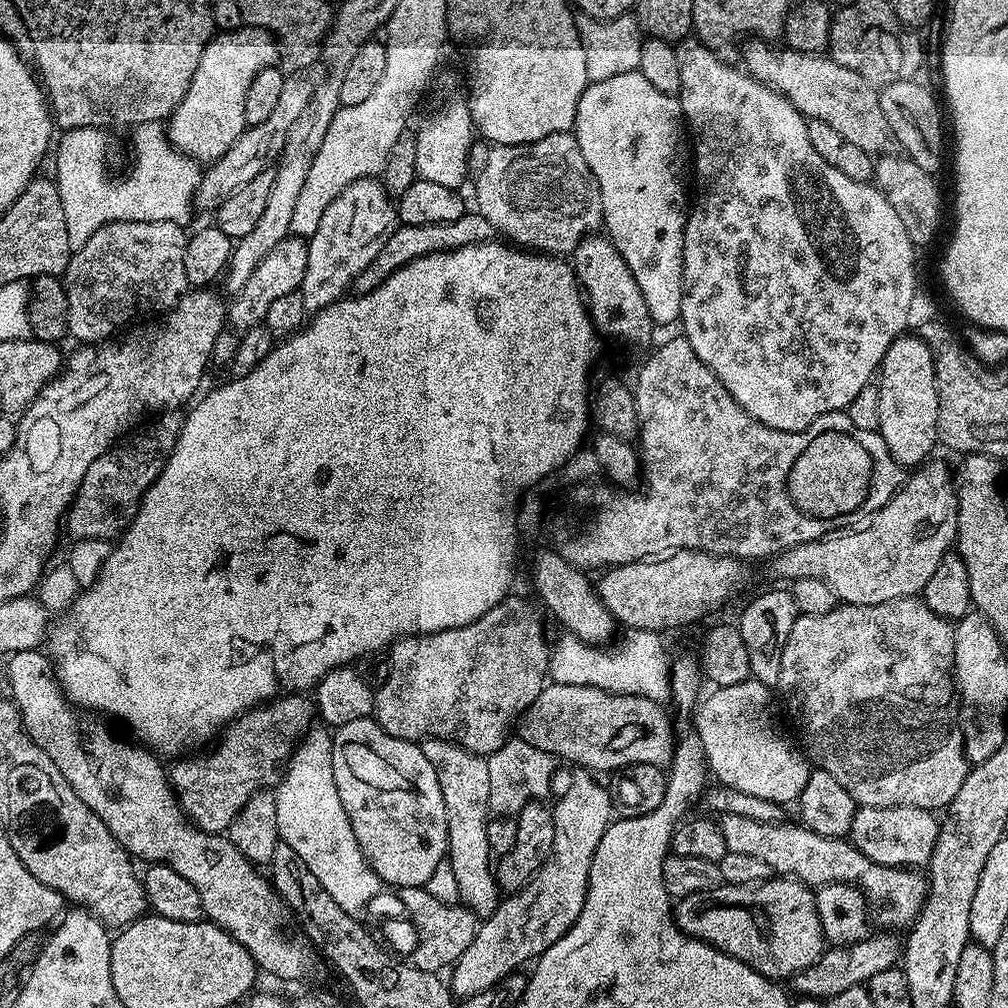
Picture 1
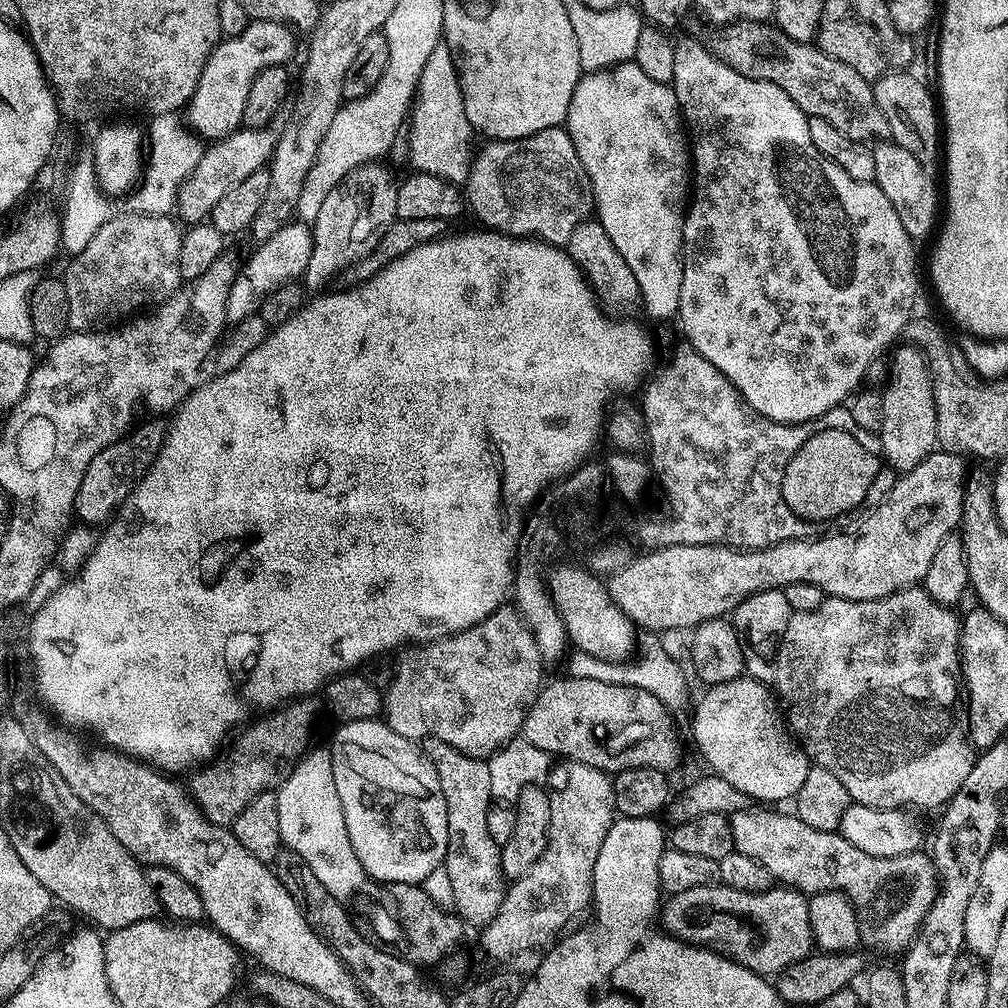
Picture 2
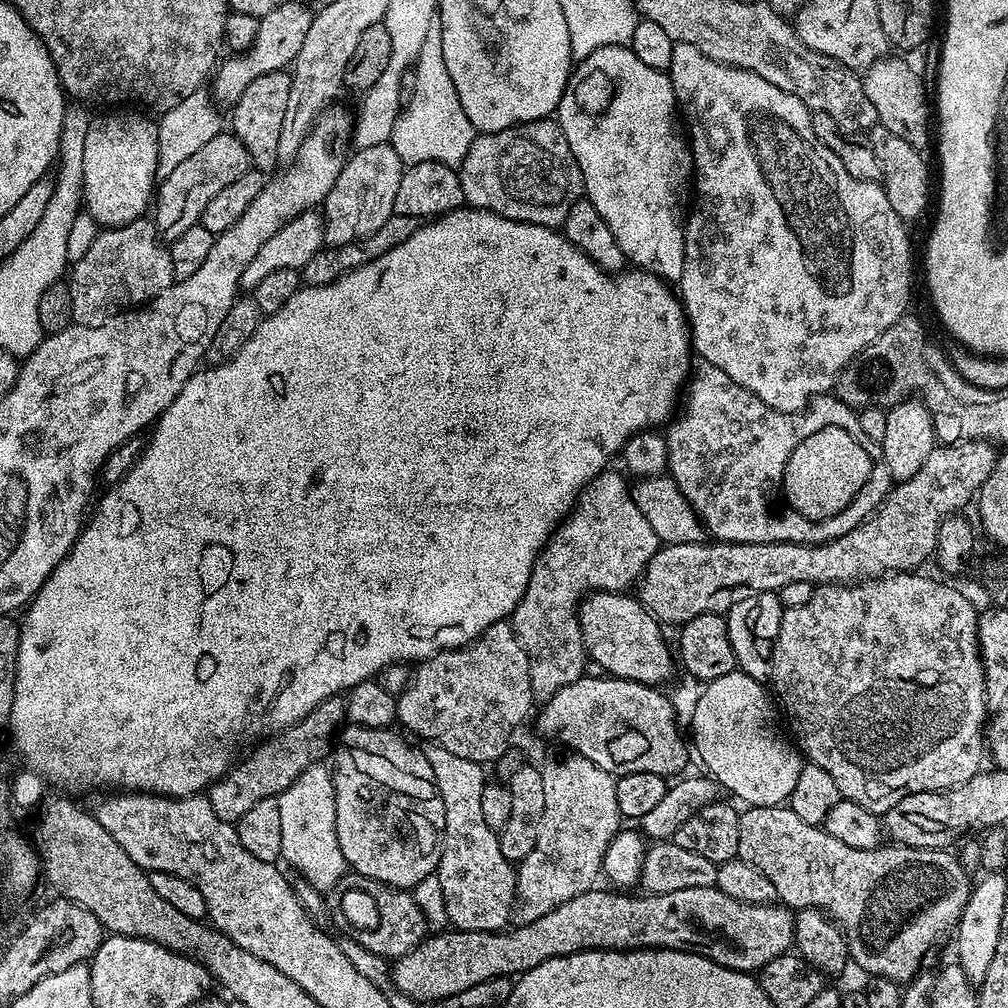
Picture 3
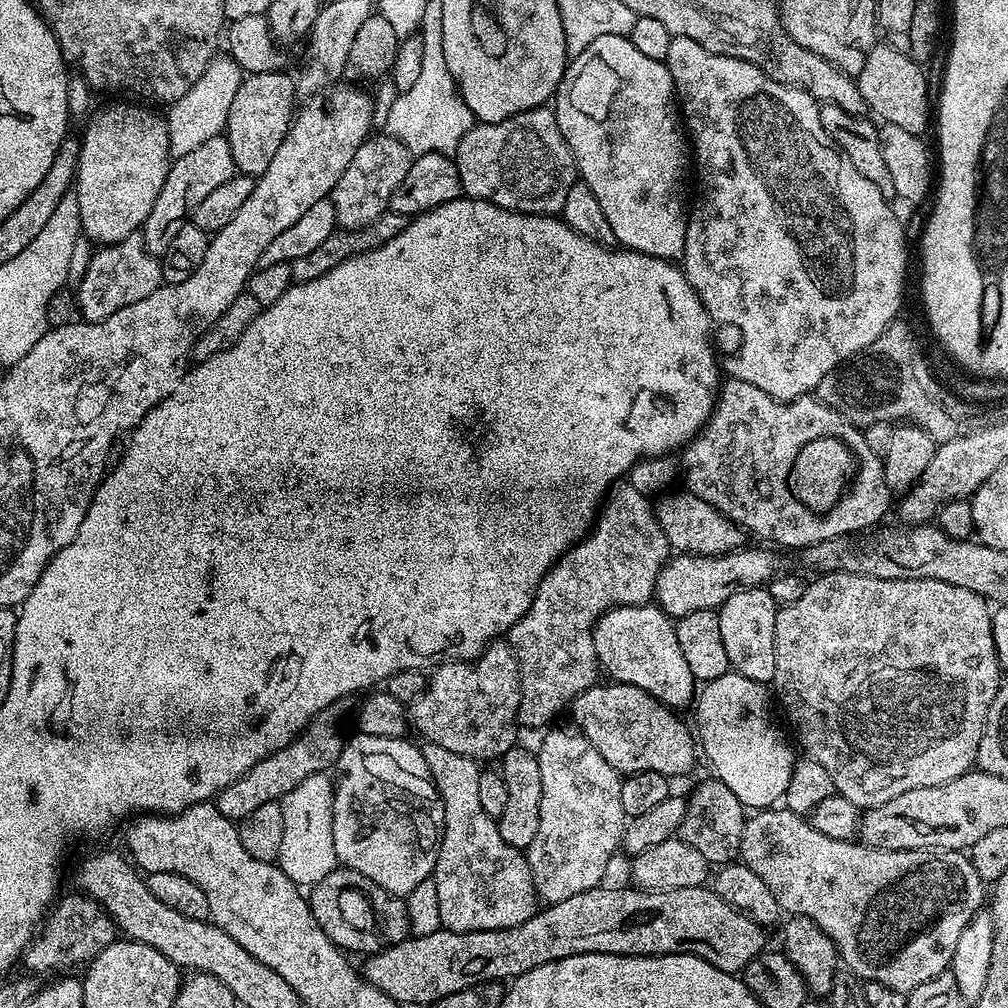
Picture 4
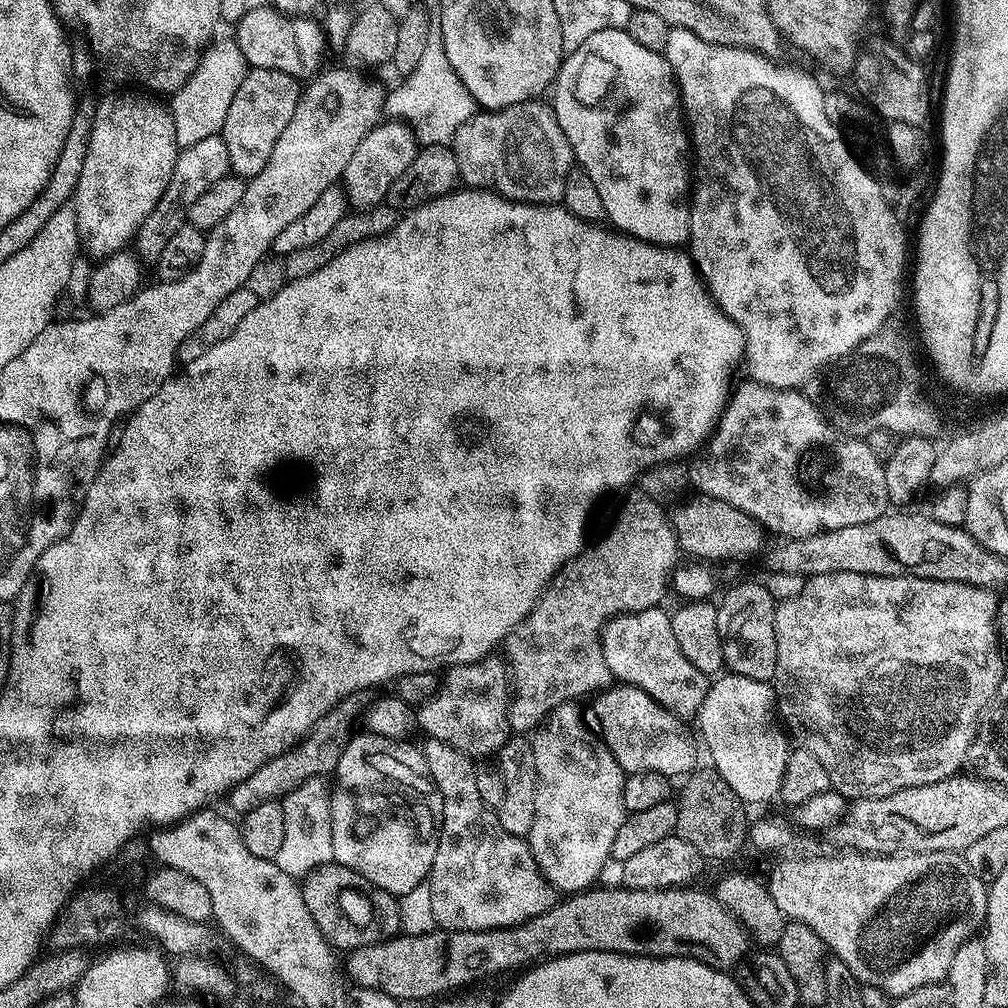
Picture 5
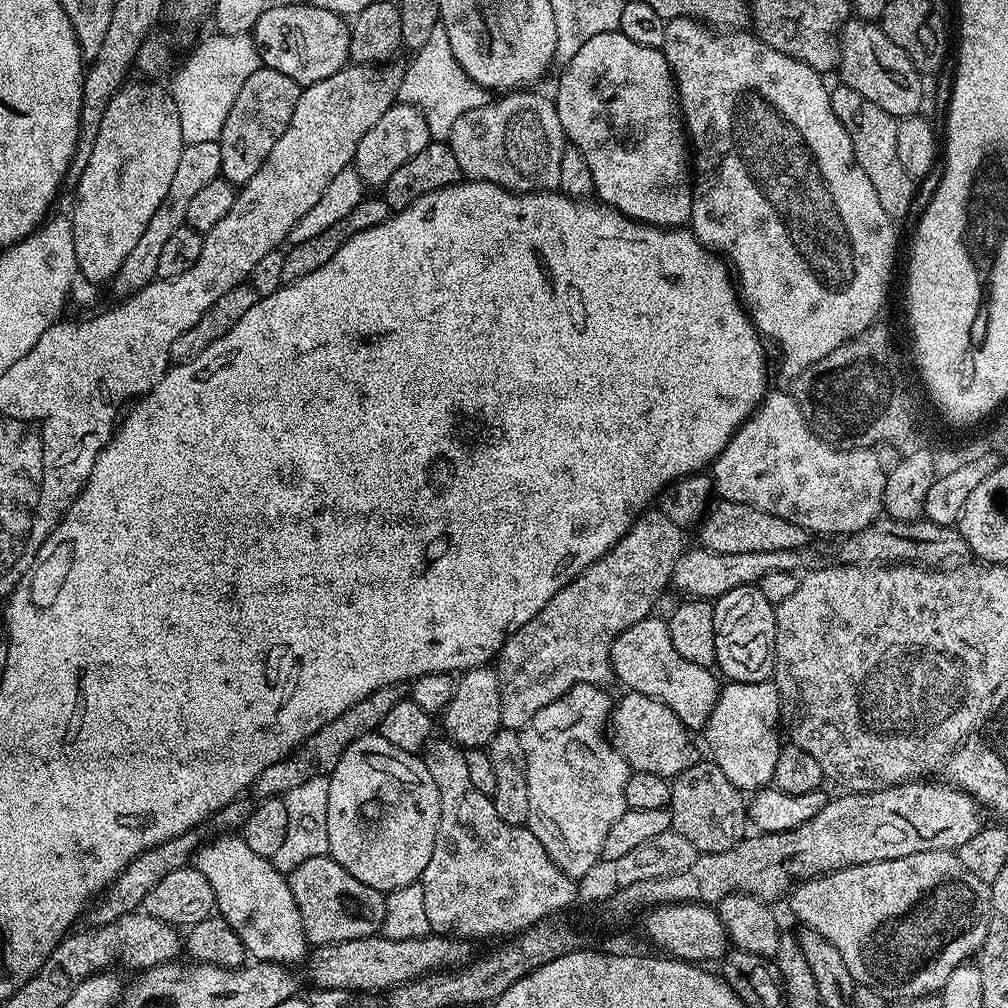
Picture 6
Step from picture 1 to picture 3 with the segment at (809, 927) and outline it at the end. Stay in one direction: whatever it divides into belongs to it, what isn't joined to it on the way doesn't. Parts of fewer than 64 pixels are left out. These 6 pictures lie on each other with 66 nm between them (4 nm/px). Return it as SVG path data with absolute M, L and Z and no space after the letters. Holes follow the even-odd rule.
M715 886L694 890L674 890L670 894L657 896L651 894L619 896L616 892L600 891L593 890L578 894L578 898L570 898L570 902L550 910L550 914L529 924L520 924L516 929L513 927L511 931L437 931L424 939L413 952L407 952L391 965L391 983L395 991L401 992L403 996L409 996L411 1000L435 1002L450 998L454 994L462 994L462 990L470 990L470 986L478 986L478 982L486 982L490 978L499 976L512 978L521 972L529 972L531 968L550 958L558 958L571 952L589 952L591 948L605 950L669 948L710 958L718 962L718 966L726 966L730 970L756 974L766 966L766 962L774 962L774 958L785 955L793 947L796 938L794 934L796 918L793 909L785 908L779 902L774 904L738 902L738 898L730 898L730 894L722 894L722 890L718 890Z

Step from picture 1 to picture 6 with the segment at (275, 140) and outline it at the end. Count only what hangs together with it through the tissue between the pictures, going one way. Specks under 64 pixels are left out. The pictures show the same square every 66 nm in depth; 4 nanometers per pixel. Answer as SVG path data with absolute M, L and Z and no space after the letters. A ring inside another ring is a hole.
M219 140L184 145L182 158L178 158L178 170L174 173L173 180L170 181L170 190L166 194L166 198L162 198L158 210L154 210L154 218L150 218L146 231L142 233L142 238L138 238L134 250L130 250L126 262L122 262L118 274L113 276L110 281L110 289L112 288L113 294L120 296L116 298L127 298L136 292L141 292L146 285L157 279L158 257L162 255L163 244L169 240L170 234L174 234L176 227L184 223L186 206L190 206L194 194L198 194L198 190L202 190L202 186L206 186L206 182L214 182L218 179L221 160L222 150Z

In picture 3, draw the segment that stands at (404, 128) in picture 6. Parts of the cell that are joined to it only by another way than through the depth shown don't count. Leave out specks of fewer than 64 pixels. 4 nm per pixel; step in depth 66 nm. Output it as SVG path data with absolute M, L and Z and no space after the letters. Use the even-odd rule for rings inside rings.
M391 143L357 147L344 161L342 174L338 174L338 182L334 182L322 205L325 245L355 244L373 236L394 214L394 194L398 194L405 167Z

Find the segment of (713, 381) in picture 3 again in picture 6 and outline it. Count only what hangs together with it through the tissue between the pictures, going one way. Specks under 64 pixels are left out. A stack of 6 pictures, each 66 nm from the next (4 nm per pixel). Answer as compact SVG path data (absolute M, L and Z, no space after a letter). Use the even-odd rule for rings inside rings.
M769 391L710 465L710 479L720 500L754 506L766 514L774 514L805 528L809 534L857 532L881 519L887 477L872 448L836 447L816 435L798 402L787 391Z

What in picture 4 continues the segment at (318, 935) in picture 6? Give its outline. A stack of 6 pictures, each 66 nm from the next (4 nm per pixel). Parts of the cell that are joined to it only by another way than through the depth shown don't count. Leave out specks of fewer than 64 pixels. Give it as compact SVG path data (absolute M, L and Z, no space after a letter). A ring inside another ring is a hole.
M338 866L330 874L326 874L326 878L322 878L322 882L311 885L310 891L307 893L308 904L312 908L318 926L322 926L324 933L334 941L337 948L348 954L353 954L352 952L371 954L379 952L382 947L382 941L370 929L355 928L352 925L352 920L348 917L344 906L344 892L360 892L361 898L372 907L373 914L380 919L380 936L384 939L385 945L397 944L409 939L410 929L405 901L391 896L389 892L382 890L382 886L370 882L370 878L349 868Z

